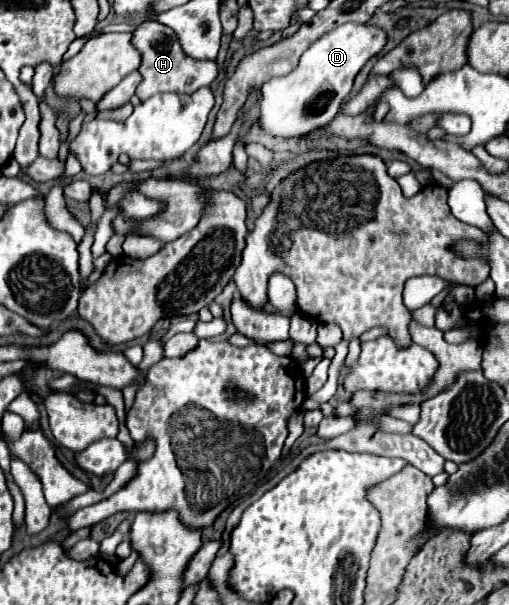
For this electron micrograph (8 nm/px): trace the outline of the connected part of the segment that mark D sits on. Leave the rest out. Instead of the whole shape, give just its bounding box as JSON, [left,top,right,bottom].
[258,23,386,137]

